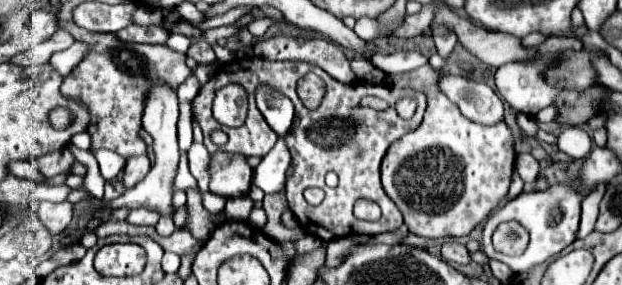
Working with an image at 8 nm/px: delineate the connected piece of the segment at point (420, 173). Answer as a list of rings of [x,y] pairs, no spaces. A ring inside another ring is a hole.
[[[431,65],[387,79],[387,83],[397,89],[425,91],[427,111],[421,125],[403,135],[385,153],[381,185],[403,213],[411,233],[429,239],[465,237],[475,225],[489,217],[509,191],[515,163],[513,135],[505,123],[485,127],[469,121],[461,115],[459,107],[437,89],[437,81],[439,75]],[[441,151],[451,155],[437,155]]]

